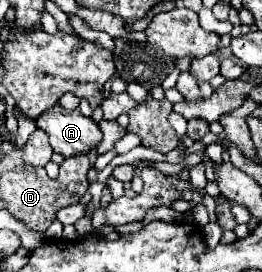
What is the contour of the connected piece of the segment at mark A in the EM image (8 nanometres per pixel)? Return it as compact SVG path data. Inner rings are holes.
M60 104L42 112L36 120L38 128L48 132L54 152L70 158L74 154L86 154L88 150L98 146L98 142L102 140L102 132L90 116L84 116L78 108L60 108L60 112L54 112L56 108L60 108Z

